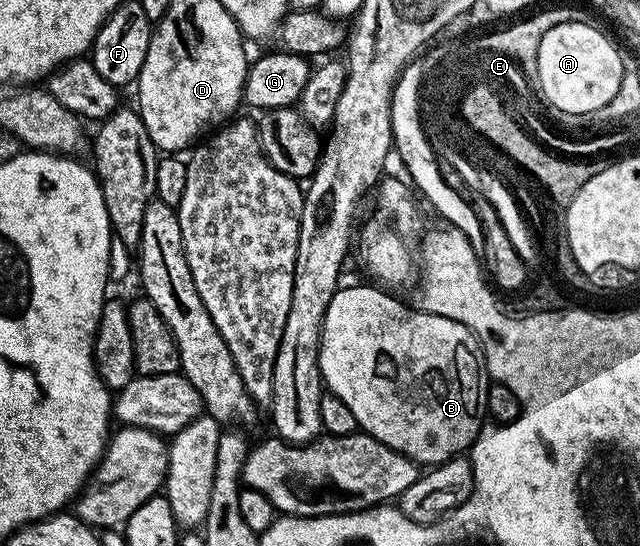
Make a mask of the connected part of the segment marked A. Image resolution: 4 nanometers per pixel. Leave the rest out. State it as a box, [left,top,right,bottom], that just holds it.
[537,22,624,116]

